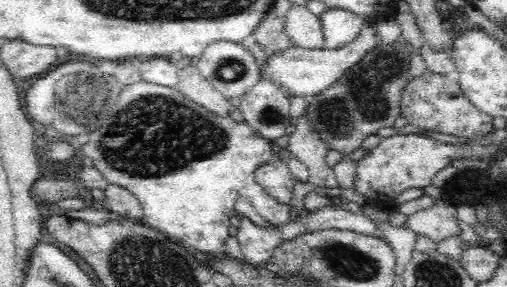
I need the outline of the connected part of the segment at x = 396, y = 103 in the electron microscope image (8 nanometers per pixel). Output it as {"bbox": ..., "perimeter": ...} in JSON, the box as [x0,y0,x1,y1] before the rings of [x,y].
{"bbox":[304,40,414,156],"perimeter":[[[397,40],[376,46],[334,84],[311,96],[304,114],[312,125],[312,131],[318,133],[318,139],[329,149],[350,156],[360,148],[364,138],[376,134],[380,128],[392,126],[394,120],[401,116],[401,96],[412,79],[409,62],[414,52],[408,43]]]}

